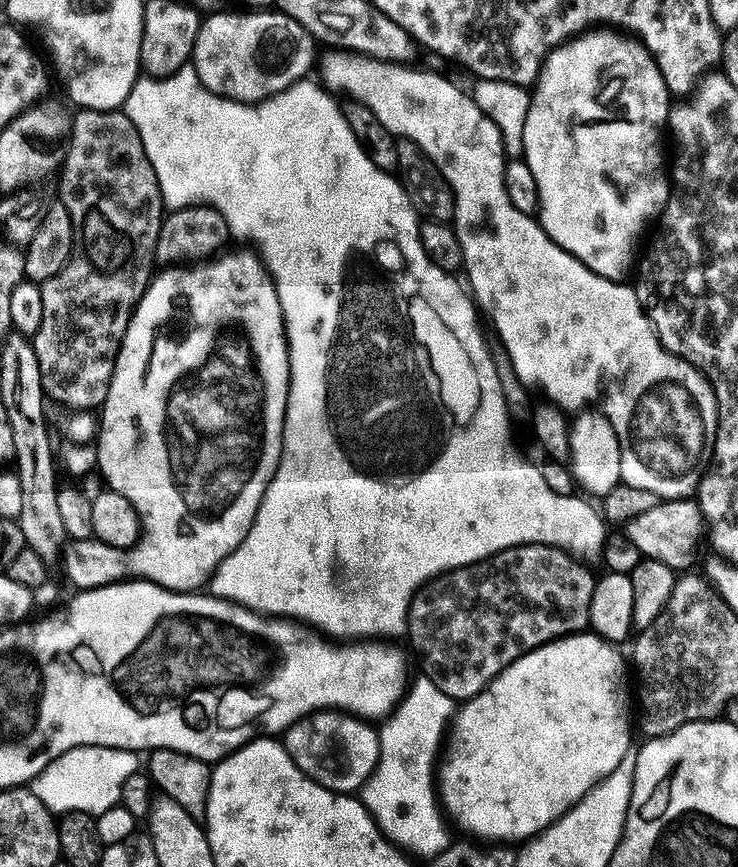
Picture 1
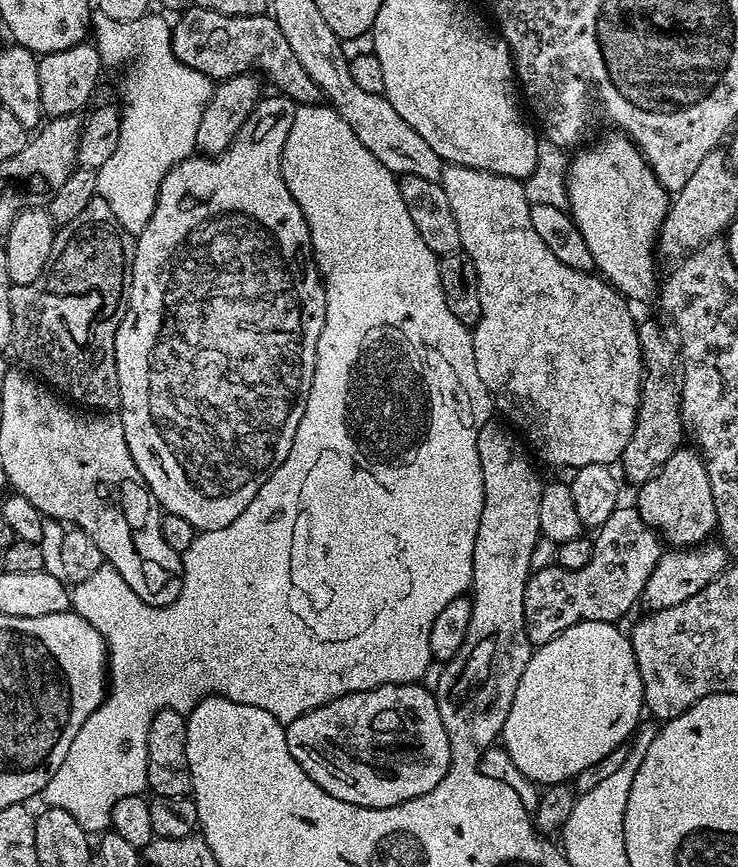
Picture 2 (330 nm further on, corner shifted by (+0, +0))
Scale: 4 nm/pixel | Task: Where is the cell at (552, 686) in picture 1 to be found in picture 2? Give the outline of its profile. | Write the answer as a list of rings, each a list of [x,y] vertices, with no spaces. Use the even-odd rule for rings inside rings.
[[[578,622],[578,626],[570,626],[570,630],[562,630],[550,642],[539,645],[533,651],[530,662],[526,662],[526,670],[522,670],[522,678],[518,682],[518,690],[514,690],[514,702],[510,702],[510,714],[506,714],[504,731],[502,733],[502,745],[508,751],[508,760],[528,780],[533,780],[539,786],[551,786],[572,782],[576,775],[586,766],[594,766],[594,762],[602,762],[602,758],[609,756],[615,748],[627,745],[630,737],[637,731],[641,723],[644,707],[644,691],[642,690],[642,678],[638,674],[638,662],[634,658],[631,639],[619,632],[615,623],[606,622]]]

